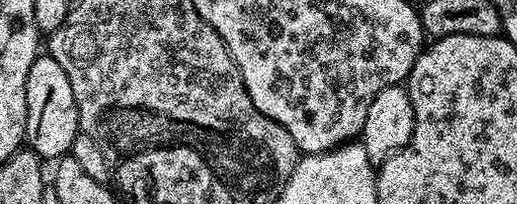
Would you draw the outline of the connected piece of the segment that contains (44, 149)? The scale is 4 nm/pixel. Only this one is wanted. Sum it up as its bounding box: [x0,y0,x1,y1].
[24,54,81,162]

